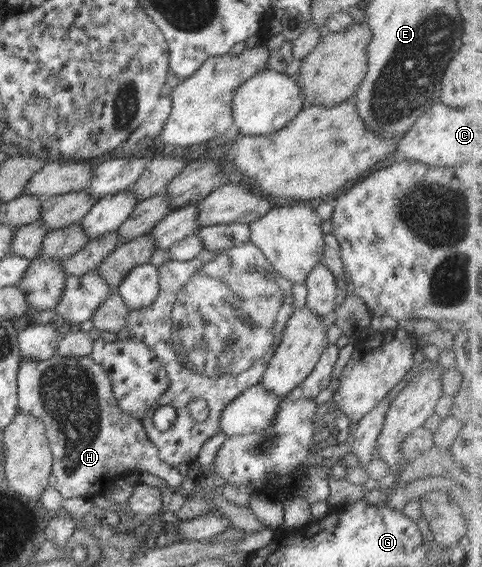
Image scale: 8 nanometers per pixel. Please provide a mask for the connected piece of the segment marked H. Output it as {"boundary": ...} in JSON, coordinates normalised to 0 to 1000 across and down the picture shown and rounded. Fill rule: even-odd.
{"boundary":[[[110,626],[98,635],[64,635],[44,628],[37,679],[37,720],[87,741],[108,797],[102,857],[114,861],[133,880],[193,878],[230,866],[243,847],[272,829],[303,829],[309,836],[342,847],[346,861],[373,862],[384,840],[365,824],[328,806],[328,790],[305,772],[293,737],[268,734],[249,723],[234,695],[234,679],[207,642],[180,628],[133,630]]]}

